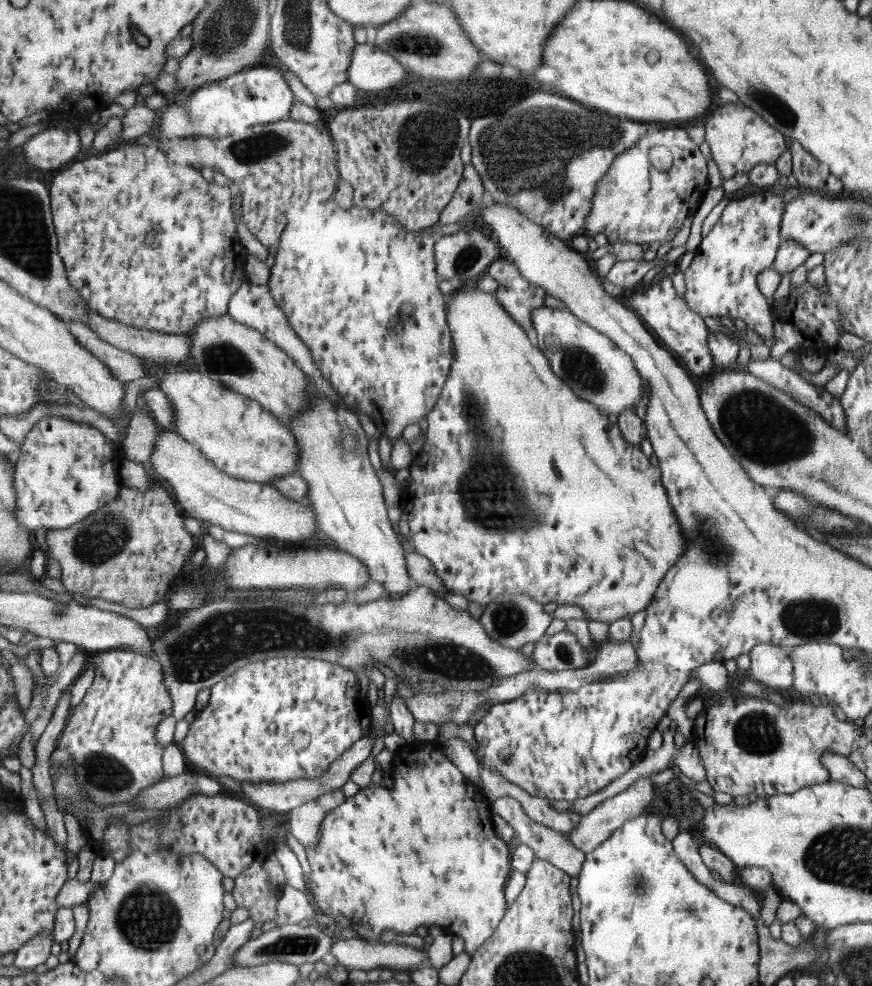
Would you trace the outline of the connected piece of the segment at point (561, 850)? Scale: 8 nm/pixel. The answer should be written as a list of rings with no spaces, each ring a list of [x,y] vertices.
[[[503,796],[491,801],[489,808],[492,815],[498,814],[500,818],[503,818],[512,826],[518,842],[529,846],[534,851],[536,858],[551,861],[553,865],[556,865],[556,868],[563,869],[570,876],[578,876],[581,873],[582,865],[585,861],[585,852],[582,852],[582,849],[576,848],[563,833],[534,822],[524,812],[518,799]]]

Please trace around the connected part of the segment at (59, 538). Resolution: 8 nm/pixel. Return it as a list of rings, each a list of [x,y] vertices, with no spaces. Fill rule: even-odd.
[[[152,483],[146,491],[123,485],[119,496],[93,512],[87,519],[73,524],[70,528],[47,529],[49,549],[46,560],[54,558],[60,563],[62,584],[71,594],[104,598],[122,603],[128,608],[148,608],[154,602],[166,598],[164,592],[168,592],[170,584],[174,582],[174,578],[170,576],[178,576],[180,568],[185,565],[188,554],[194,548],[194,538],[190,532],[184,530],[182,520],[184,518],[180,516],[180,510],[176,508],[174,500],[164,490],[162,483]]]

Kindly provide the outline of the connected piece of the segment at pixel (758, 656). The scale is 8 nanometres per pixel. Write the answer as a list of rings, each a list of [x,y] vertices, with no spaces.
[[[760,644],[749,653],[750,679],[766,688],[788,689],[794,684],[794,667],[789,649],[770,644]]]

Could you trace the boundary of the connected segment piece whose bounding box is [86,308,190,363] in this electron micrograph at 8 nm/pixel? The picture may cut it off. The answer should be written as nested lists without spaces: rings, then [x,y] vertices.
[[[89,308],[89,319],[86,324],[99,334],[99,337],[114,346],[139,356],[140,358],[150,359],[157,363],[163,362],[183,362],[189,356],[189,338],[187,335],[170,335],[158,331],[147,331],[144,329],[134,328],[121,322],[100,316],[98,312]]]

